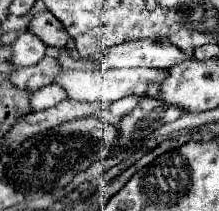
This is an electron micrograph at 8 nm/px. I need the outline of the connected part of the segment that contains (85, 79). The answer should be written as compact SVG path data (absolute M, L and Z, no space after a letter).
M63 68L57 76L57 84L61 84L69 98L73 100L81 100L81 102L93 102L93 100L119 100L125 96L145 96L147 88L151 84L161 84L167 78L167 70L159 70L159 68L113 68L113 70L67 70Z

